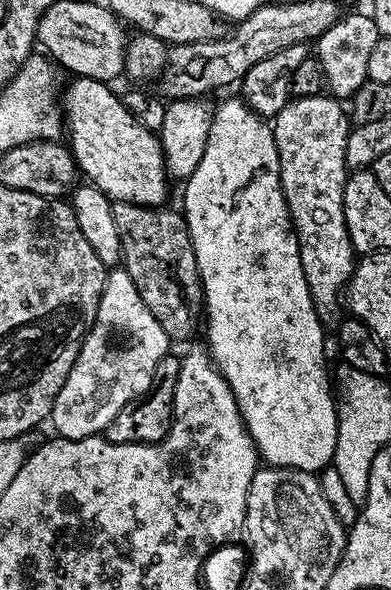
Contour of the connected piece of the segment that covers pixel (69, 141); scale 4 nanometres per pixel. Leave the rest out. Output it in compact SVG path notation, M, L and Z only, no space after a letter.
M76 77L62 93L62 116L66 122L66 144L76 160L77 170L84 173L91 184L98 186L113 201L125 201L135 205L163 206L168 197L168 162L160 146L159 136L147 129L140 120L125 107L121 94L115 93L105 82L89 77Z

